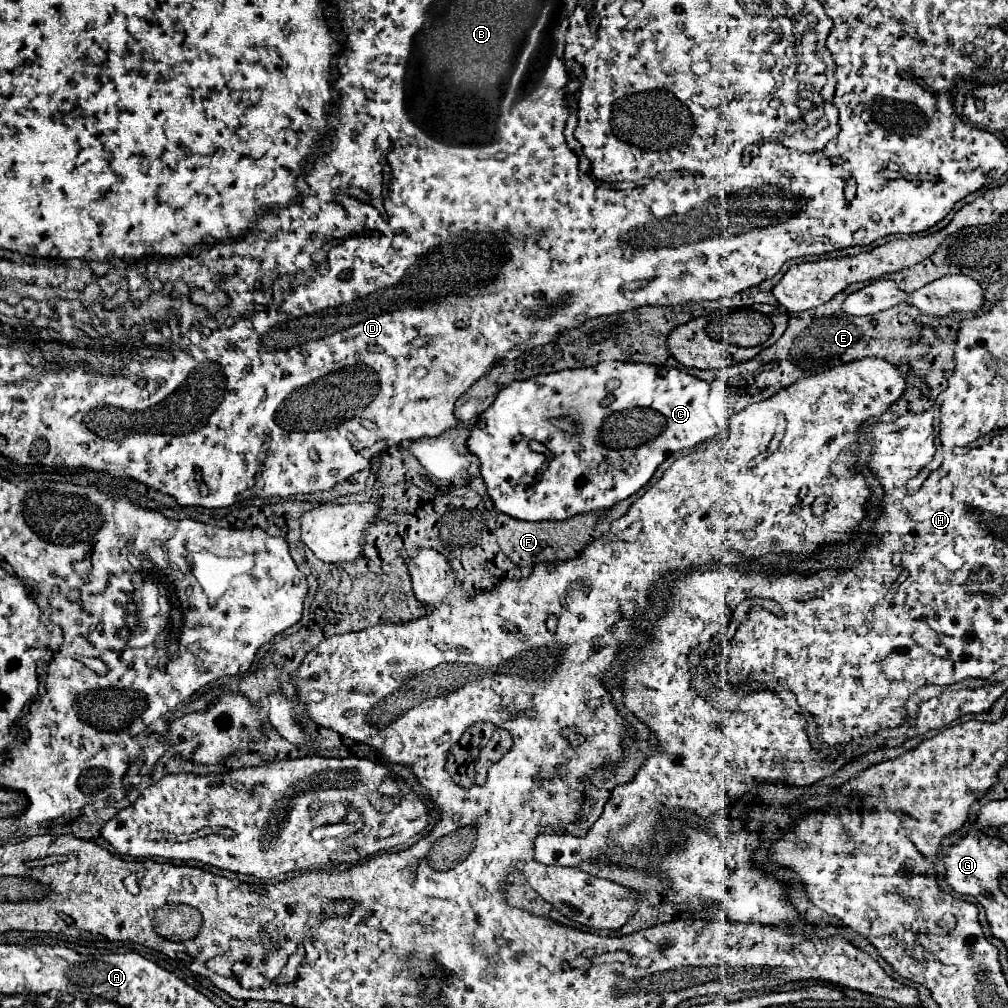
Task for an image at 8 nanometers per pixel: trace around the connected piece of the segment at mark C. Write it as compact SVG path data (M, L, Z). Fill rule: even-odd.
M599 362L595 366L589 368L577 368L577 370L561 370L561 372L553 372L553 374L539 374L533 376L529 380L519 380L519 382L511 382L509 386L501 388L495 402L485 410L483 414L483 428L475 426L471 430L471 436L467 440L467 450L471 454L475 454L479 458L481 464L481 476L485 480L487 492L495 504L497 510L501 510L507 516L513 516L517 520L565 520L569 516L581 514L581 512L595 512L595 510L603 510L603 508L611 508L617 502L629 498L631 494L635 494L639 488L643 488L651 476L655 474L657 466L675 450L683 450L683 448L693 448L703 440L709 440L711 436L717 434L717 426L713 422L713 418L707 414L707 396L709 396L709 384L683 372L677 368L667 368L667 366L653 366L653 364L635 364L635 362ZM555 418L569 418L569 422L573 422L577 426L575 434L569 434L565 430L561 430L559 426L551 424Z

